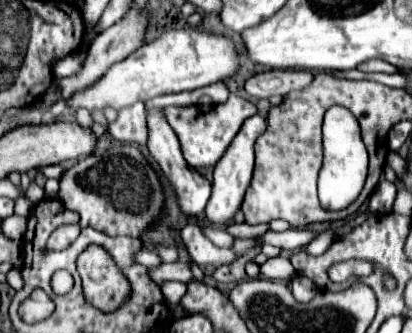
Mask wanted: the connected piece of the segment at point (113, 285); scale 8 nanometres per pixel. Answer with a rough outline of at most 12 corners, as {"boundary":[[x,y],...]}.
{"boundary":[[98,245],[78,257],[88,301],[116,309],[130,285]]}

